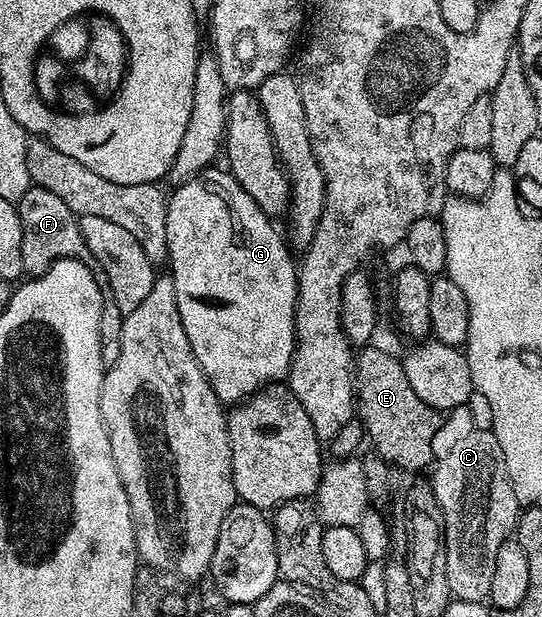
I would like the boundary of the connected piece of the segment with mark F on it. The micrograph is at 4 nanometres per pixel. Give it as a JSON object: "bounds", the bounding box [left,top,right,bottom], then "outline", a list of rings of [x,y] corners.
{"bounds":[16,184,124,367],"outline":[[[33,184],[24,192],[24,196],[18,199],[16,205],[20,216],[20,224],[22,225],[20,257],[24,260],[23,275],[37,276],[42,274],[51,264],[60,261],[61,258],[71,258],[80,264],[84,264],[88,268],[88,272],[92,272],[92,280],[96,280],[96,284],[102,293],[102,364],[103,367],[116,364],[116,359],[120,357],[120,340],[122,339],[124,315],[116,304],[116,296],[112,296],[112,283],[108,281],[108,272],[104,272],[100,260],[96,260],[96,256],[92,256],[92,252],[88,252],[88,244],[84,244],[84,236],[80,236],[79,215],[74,214],[72,208],[68,208],[68,204],[64,204],[64,200],[60,200],[60,196],[48,192],[48,188],[40,188]]]}

